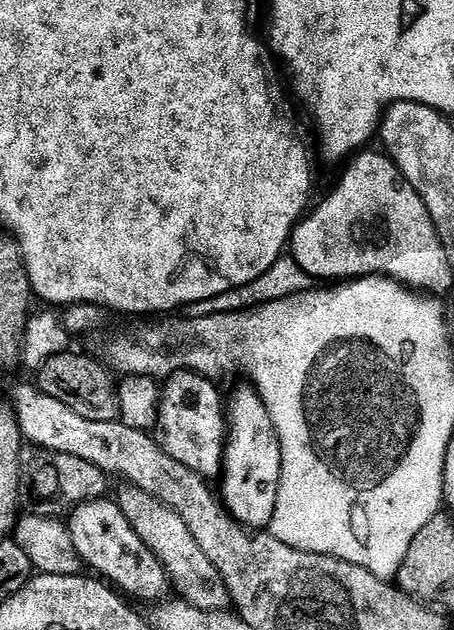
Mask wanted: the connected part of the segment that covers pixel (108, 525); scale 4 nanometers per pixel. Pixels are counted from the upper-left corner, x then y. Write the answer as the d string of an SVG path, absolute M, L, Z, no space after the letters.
M107 498L84 503L67 516L66 526L74 541L74 549L81 560L93 567L101 580L107 581L117 592L133 595L144 603L156 603L170 591L170 580L158 557L140 540L130 521L123 515L119 502Z

